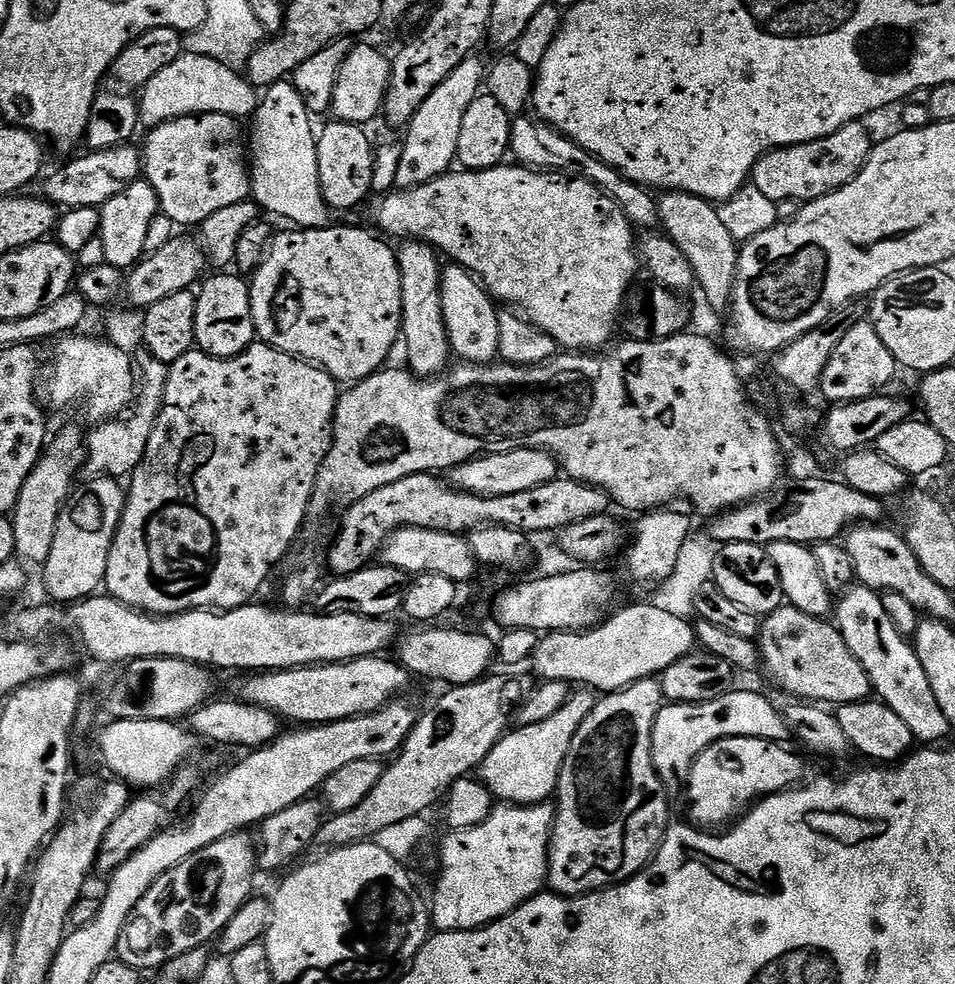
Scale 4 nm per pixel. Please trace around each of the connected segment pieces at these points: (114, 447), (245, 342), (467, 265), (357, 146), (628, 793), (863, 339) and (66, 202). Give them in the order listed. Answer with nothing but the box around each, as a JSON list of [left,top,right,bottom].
[[85,352,169,478],[195,274,257,360],[375,166,642,354],[316,119,376,212],[478,679,670,897],[819,319,898,404],[43,142,142,210]]

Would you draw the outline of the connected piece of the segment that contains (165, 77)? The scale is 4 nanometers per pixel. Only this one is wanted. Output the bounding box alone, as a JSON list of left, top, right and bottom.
[138,54,258,130]

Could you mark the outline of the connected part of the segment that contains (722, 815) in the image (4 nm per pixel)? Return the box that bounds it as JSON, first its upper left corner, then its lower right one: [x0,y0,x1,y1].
[686,737,805,830]

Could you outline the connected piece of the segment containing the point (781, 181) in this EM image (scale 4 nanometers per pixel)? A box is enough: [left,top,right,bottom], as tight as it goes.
[751,122,874,201]

